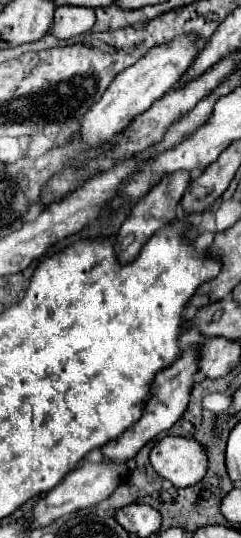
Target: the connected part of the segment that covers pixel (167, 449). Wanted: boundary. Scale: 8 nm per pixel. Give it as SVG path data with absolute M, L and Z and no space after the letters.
M163 437L151 449L151 465L175 487L195 485L207 471L207 455L203 447L185 437Z

